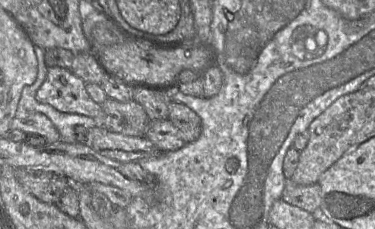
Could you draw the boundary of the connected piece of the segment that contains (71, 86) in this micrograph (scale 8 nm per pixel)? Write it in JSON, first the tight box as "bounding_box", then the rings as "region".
{"bounding_box":[36,67,101,124],"region":[[[49,67],[45,80],[36,92],[36,100],[63,113],[91,117],[100,124],[101,105],[90,98],[85,84],[69,69]]]}

